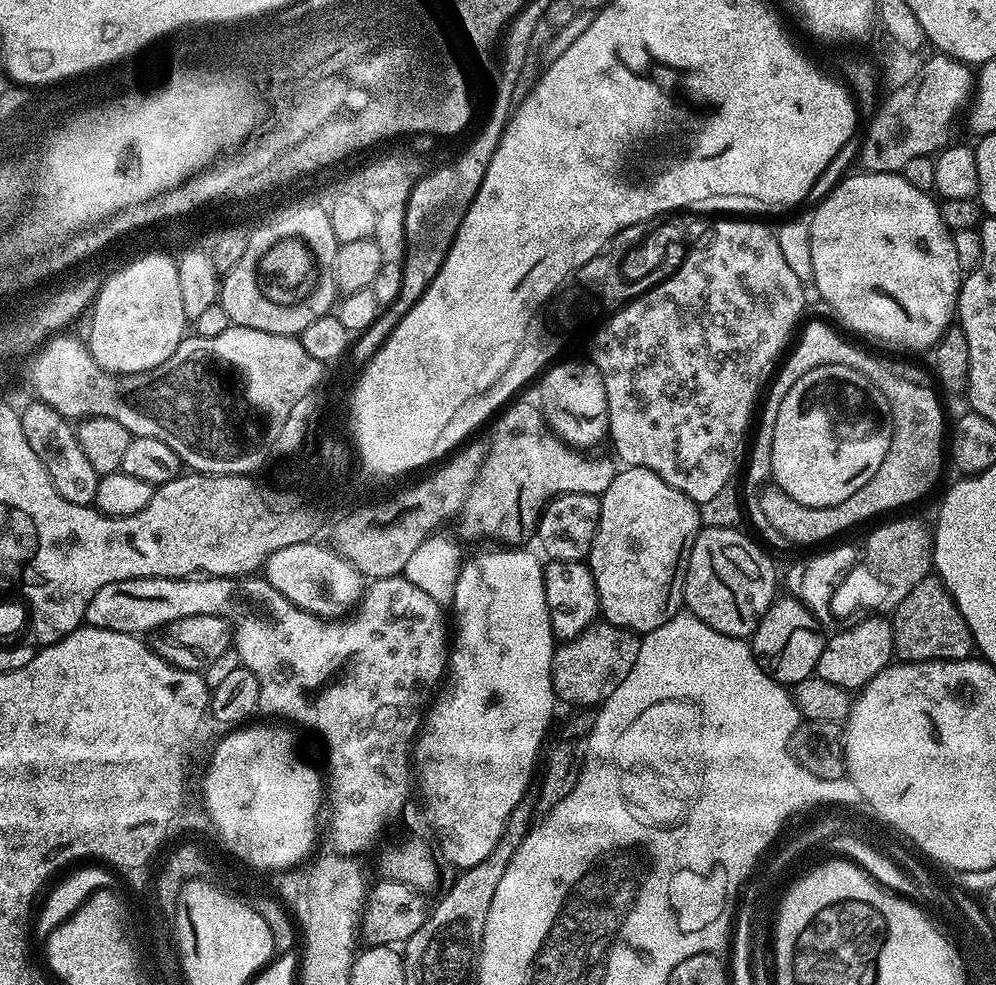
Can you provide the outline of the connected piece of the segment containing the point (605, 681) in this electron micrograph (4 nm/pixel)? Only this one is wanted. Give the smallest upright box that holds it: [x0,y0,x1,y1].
[552,622,639,710]

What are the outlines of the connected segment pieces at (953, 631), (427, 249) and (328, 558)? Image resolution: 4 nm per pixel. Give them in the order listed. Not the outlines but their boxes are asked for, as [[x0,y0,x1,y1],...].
[[890,579,973,664],[350,111,510,366],[264,540,366,620]]

